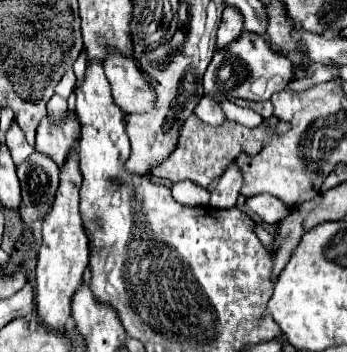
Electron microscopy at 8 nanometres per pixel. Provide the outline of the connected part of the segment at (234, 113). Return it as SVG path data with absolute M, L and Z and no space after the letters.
M221 102L220 106L228 119L236 121L246 127L256 127L263 121L263 118L258 113L248 107L239 107L231 102L230 110L228 110L228 102Z

